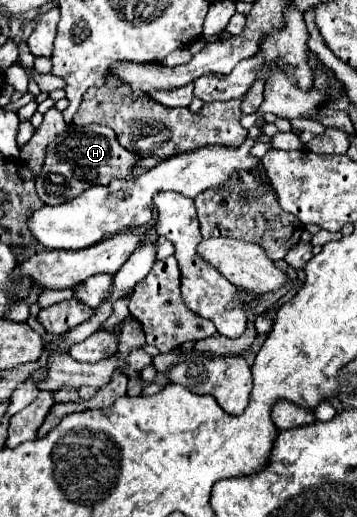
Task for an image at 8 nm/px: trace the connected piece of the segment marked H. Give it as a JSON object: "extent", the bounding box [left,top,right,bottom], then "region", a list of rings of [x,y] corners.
{"extent":[35,125,139,205],"region":[[[105,125],[67,127],[65,135],[61,135],[61,139],[55,139],[49,145],[41,177],[35,183],[37,195],[47,205],[71,201],[93,185],[107,185],[113,179],[135,179],[133,169],[137,167],[137,161],[139,155],[121,147],[113,129]]]}

